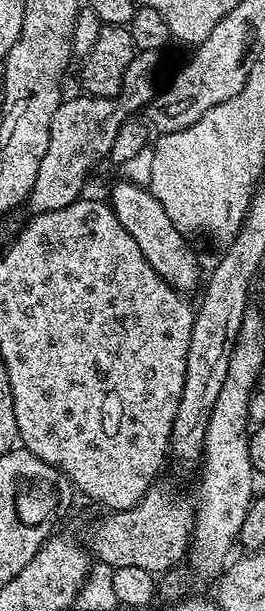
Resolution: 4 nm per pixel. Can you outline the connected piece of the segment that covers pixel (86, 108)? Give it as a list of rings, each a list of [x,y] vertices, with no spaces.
[[[138,50],[123,76],[121,93],[116,98],[104,98],[88,92],[80,92],[74,98],[66,97],[55,112],[49,129],[47,152],[39,160],[39,176],[35,176],[33,191],[27,199],[27,206],[33,214],[55,212],[67,208],[86,193],[85,181],[100,158],[109,158],[111,144],[119,136],[119,128],[127,119],[138,113],[140,106],[148,107],[159,93],[157,81],[161,78],[160,50]]]

